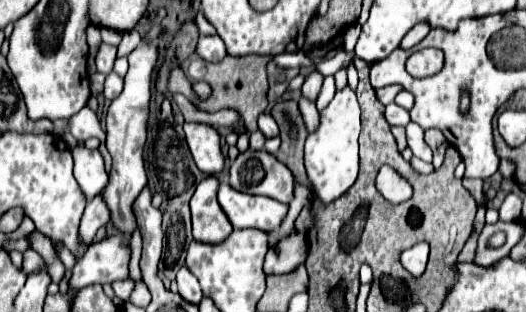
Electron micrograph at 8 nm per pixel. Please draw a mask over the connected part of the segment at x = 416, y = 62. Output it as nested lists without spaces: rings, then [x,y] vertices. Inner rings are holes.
[[[423,49],[417,51],[406,61],[406,70],[413,77],[429,77],[441,71],[443,53],[439,49]]]

